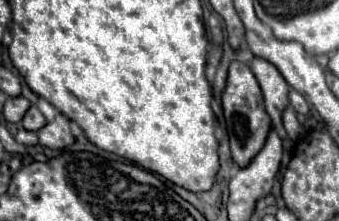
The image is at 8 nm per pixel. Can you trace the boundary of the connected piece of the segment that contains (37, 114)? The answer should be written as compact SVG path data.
M32 104L32 106L28 108L28 112L24 114L24 118L22 118L22 126L24 126L26 130L36 132L38 128L42 128L42 124L46 124L46 118L44 118L42 112L38 110L38 106Z

